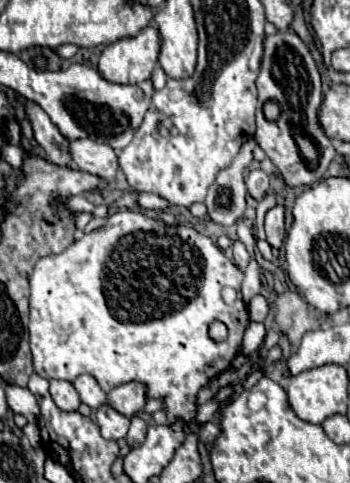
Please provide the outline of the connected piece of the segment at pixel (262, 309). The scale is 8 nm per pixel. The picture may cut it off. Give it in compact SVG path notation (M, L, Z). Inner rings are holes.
M262 294L254 296L250 302L248 302L250 320L254 322L264 322L268 315L270 306L268 306L268 301Z

